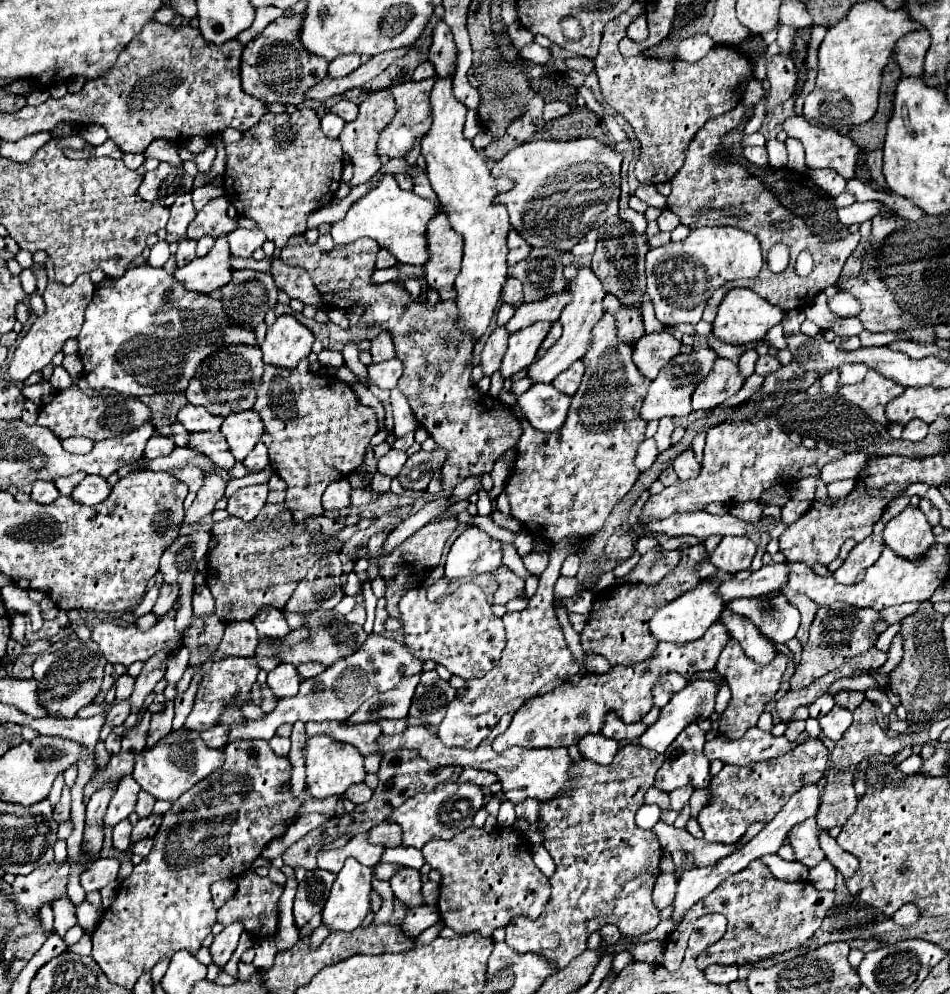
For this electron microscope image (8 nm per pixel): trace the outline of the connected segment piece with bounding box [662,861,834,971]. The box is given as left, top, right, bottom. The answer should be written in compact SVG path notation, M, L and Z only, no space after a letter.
M752 861L746 869L734 873L732 877L728 877L728 881L722 881L710 895L692 905L676 931L666 939L666 953L662 965L668 971L676 971L680 967L688 935L692 933L696 919L706 913L722 913L728 919L728 929L720 941L716 941L698 955L696 963L702 971L712 963L754 963L776 953L806 945L806 941L822 925L822 919L832 905L834 891L818 891L816 887L812 887L812 883L806 881L780 881L770 873L764 863Z

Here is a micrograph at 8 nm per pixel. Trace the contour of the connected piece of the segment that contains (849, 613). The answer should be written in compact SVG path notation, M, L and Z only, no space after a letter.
M836 603L834 607L830 605L822 605L816 611L816 617L810 625L810 637L802 649L802 657L800 663L790 679L790 691L800 691L806 685L810 685L814 679L826 675L828 671L834 671L836 667L844 665L846 661L850 661L852 657L872 649L876 645L876 623L884 621L888 625L898 623L900 619L904 619L906 615L910 615L912 611L916 611L916 603L904 603L900 607L888 607L882 611L874 611L874 609L858 609L854 605L848 603Z

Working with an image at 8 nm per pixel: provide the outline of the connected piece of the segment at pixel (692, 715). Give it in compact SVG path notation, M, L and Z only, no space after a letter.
M692 681L688 683L682 691L678 691L670 701L668 705L664 705L660 709L660 717L654 725L650 725L642 735L640 735L640 745L644 745L646 749L652 749L656 753L664 753L668 749L668 745L678 737L678 733L692 721L696 721L698 717L702 719L708 719L710 713L714 711L714 703L716 703L716 683L712 681Z

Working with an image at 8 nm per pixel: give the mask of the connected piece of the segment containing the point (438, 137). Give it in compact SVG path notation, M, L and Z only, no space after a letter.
M452 75L436 77L430 91L430 117L432 127L422 137L422 157L426 159L426 173L438 199L446 205L452 229L462 233L464 237L462 271L454 283L454 303L458 307L458 319L454 321L454 327L462 335L480 339L488 329L502 287L508 279L506 235L510 231L510 223L506 207L494 203L494 197L496 193L502 193L502 189L510 189L512 181L494 179L486 167L482 153L476 151L472 147L472 141L462 135L466 105L452 95Z

